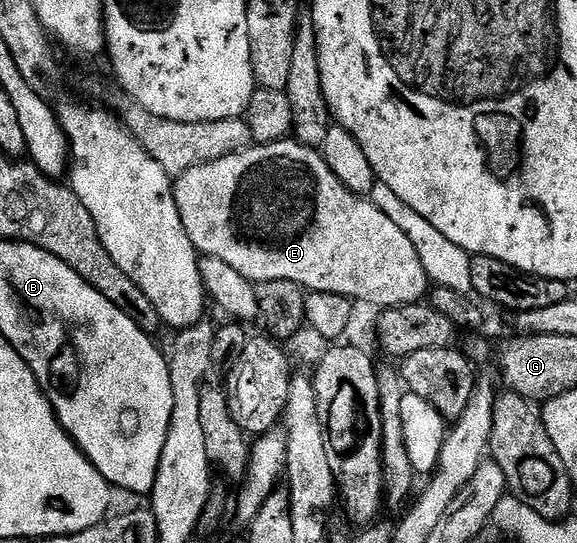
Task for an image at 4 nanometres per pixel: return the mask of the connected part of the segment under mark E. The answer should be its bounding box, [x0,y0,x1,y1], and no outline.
[174,141,429,309]

